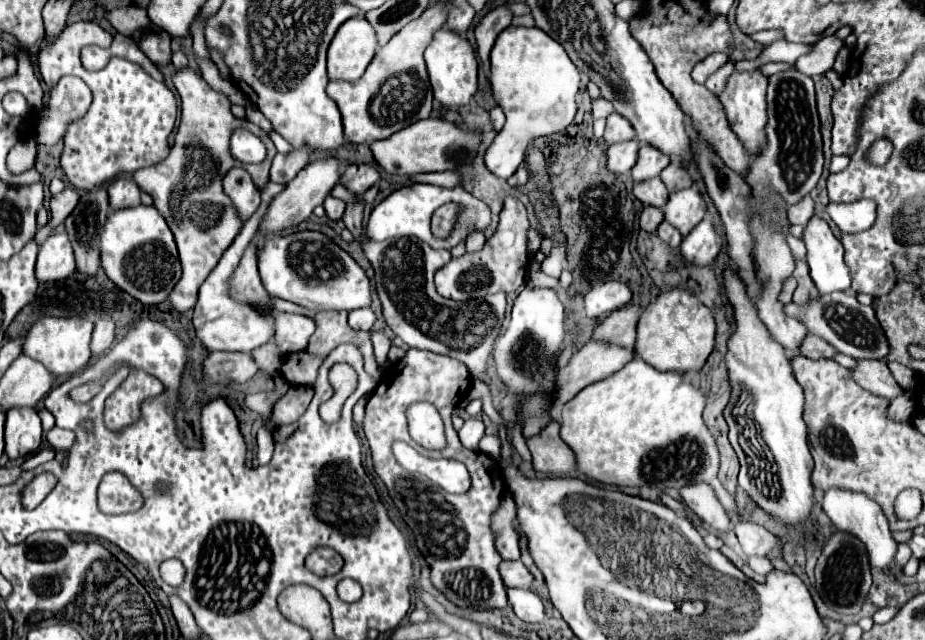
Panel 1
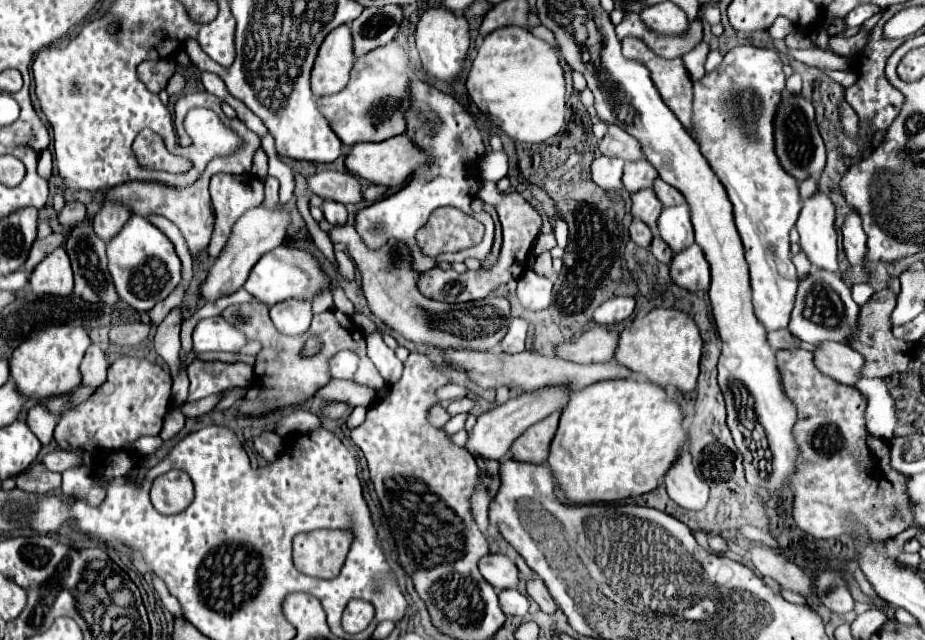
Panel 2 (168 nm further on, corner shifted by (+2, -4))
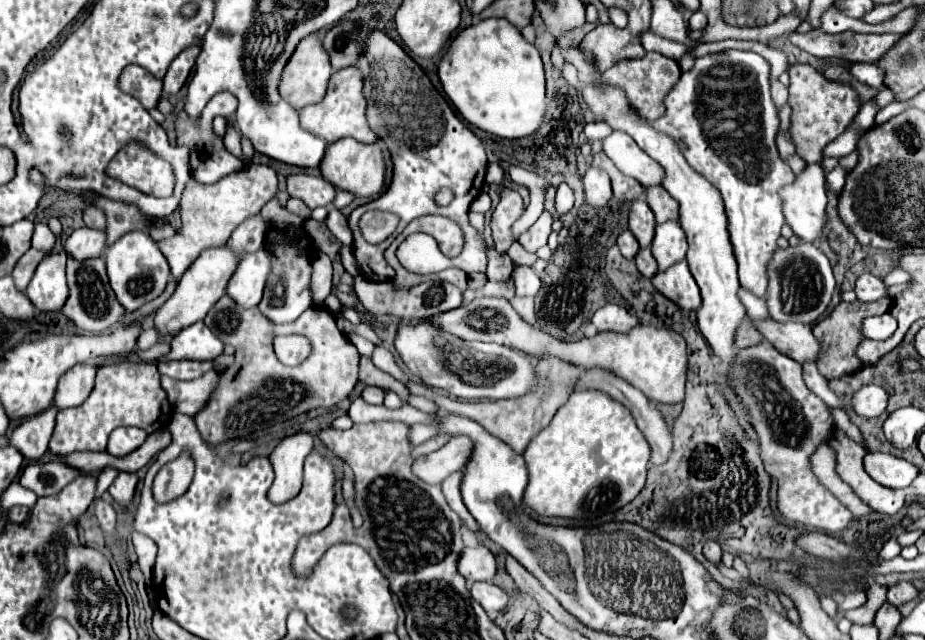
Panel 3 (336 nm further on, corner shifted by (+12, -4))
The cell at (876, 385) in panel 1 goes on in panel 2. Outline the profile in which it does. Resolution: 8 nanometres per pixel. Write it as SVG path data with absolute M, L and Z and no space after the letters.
M820 342L814 350L814 364L820 372L834 378L840 384L854 384L860 380L862 356L840 342Z

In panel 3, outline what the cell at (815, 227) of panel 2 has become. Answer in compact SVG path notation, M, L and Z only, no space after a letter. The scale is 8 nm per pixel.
M808 164L806 170L798 174L790 186L782 188L780 194L784 198L786 224L792 228L792 232L804 242L818 244L826 226L826 190L824 190L824 172L820 164Z

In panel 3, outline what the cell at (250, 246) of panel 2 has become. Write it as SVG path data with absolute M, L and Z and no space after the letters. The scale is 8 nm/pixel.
M228 244L218 246L218 248L208 248L206 252L202 252L202 256L198 256L194 266L190 266L190 270L186 270L186 274L178 282L174 294L170 296L170 300L166 304L162 304L162 308L156 310L154 326L158 328L158 332L176 334L182 328L186 328L198 320L204 320L208 310L226 294L228 280L232 278L240 260L242 260L242 256L236 254Z

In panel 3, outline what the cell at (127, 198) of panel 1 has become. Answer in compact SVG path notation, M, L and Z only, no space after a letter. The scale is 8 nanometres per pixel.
M82 226L70 234L70 238L64 244L64 250L70 252L76 260L96 258L102 256L102 250L106 246L106 232Z

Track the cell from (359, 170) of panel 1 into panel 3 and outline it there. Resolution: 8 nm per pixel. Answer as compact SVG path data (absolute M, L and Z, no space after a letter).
M294 174L288 176L288 194L300 198L310 210L318 206L330 206L336 198L336 186L322 176Z

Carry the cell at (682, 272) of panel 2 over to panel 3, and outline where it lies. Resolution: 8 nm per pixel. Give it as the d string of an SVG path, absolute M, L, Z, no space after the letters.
M680 260L664 272L658 272L652 278L652 284L682 310L696 310L700 306L700 290L692 278L692 272L688 270L686 260Z

